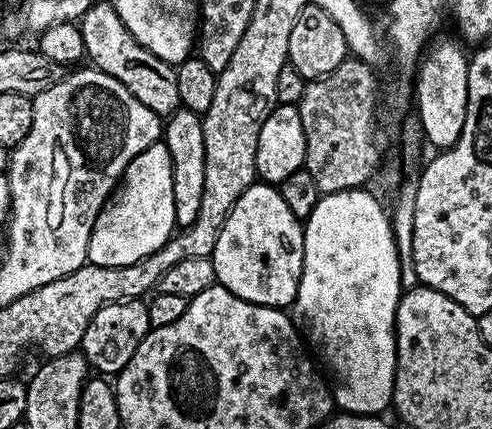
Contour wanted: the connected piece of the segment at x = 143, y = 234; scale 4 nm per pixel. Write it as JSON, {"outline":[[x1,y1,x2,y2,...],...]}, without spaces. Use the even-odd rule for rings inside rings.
{"outline":[[162,141,150,144,126,165,116,190,98,213,88,242,88,263,125,267,155,253,177,230,174,169,170,149]]}

